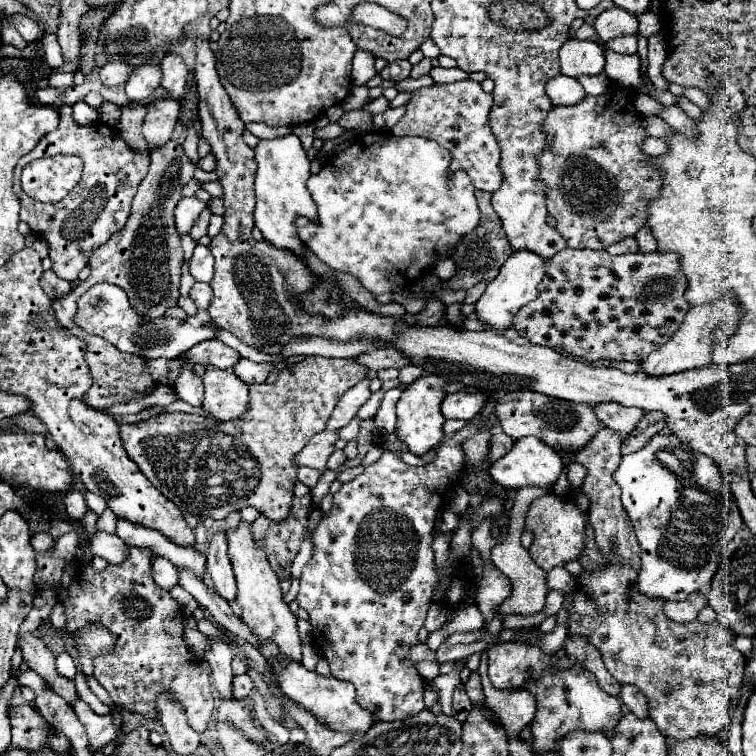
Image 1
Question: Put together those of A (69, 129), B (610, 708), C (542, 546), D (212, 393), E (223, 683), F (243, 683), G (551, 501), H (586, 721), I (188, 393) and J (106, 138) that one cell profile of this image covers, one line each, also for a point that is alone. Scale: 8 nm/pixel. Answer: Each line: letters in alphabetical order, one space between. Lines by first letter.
A J
B H
C G
D
E
F
I

